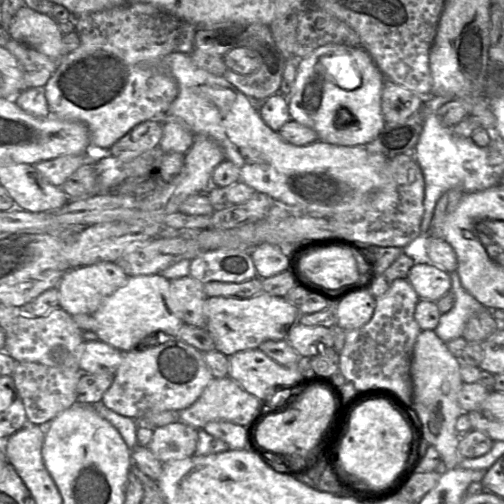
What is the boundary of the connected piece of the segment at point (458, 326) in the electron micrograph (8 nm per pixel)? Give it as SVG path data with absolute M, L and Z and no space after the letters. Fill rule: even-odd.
M457 272L449 274L452 282L450 293L453 294L455 303L449 312L441 315L434 330L435 334L445 343L461 337L469 318L485 307L463 288Z

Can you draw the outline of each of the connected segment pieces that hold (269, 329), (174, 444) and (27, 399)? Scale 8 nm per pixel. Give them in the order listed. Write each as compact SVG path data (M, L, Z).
M261 293L250 298L207 297L204 302L206 319L205 329L214 342L214 349L226 357L239 351L257 349L265 341L284 340L291 327L298 322L300 317L298 307L288 303L284 298Z
M175 422L154 428L147 447L159 461L166 463L195 455L197 441L198 429Z
M16 362L11 375L22 399L28 423L47 426L58 414L77 400L77 385L83 372L77 369L50 367L33 362Z

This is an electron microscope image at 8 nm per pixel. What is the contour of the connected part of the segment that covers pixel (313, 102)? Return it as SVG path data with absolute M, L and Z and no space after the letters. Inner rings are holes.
M327 44L321 46L308 56L298 60L294 86L288 98L290 118L291 120L315 130L318 134L319 141L341 146L365 145L373 141L383 131L383 128L386 125L381 109L381 99L385 79L387 78L378 68L371 55L363 47L350 47L342 44Z

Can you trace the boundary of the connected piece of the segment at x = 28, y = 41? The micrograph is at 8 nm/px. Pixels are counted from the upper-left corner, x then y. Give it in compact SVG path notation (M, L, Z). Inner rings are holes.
M26 5L15 14L7 31L10 38L52 59L59 60L63 56L63 35L55 20Z

